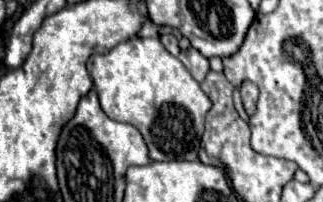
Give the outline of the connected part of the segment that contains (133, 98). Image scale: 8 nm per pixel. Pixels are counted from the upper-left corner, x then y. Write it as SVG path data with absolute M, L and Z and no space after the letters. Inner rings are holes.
M131 38L127 42L117 44L107 54L95 54L87 62L87 70L93 78L93 86L99 94L99 102L103 112L117 122L133 124L145 138L151 160L197 160L199 142L203 136L205 114L211 108L211 100L205 92L201 92L199 82L187 72L187 68L171 56L159 38Z

